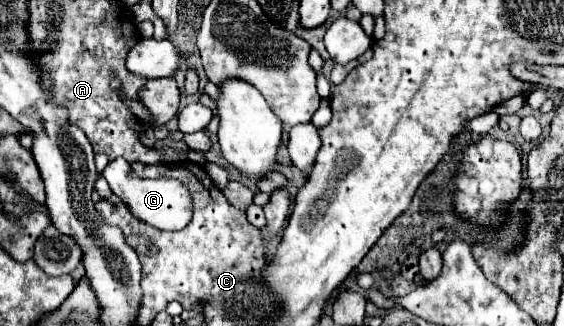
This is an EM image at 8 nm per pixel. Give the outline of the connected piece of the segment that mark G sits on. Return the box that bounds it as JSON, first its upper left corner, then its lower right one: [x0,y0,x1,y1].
[103,159,193,231]

